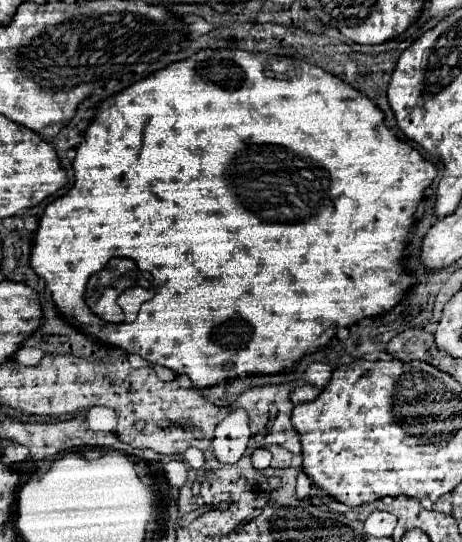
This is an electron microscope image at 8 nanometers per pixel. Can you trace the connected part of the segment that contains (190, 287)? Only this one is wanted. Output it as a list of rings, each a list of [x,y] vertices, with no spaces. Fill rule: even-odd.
[[[206,49],[198,51],[186,61],[172,63],[170,67],[152,73],[150,77],[134,83],[112,99],[106,99],[98,107],[92,125],[86,129],[86,141],[80,143],[76,149],[76,183],[72,185],[68,195],[54,199],[46,207],[32,247],[30,265],[40,277],[44,277],[54,303],[64,311],[66,317],[88,327],[88,333],[104,343],[124,349],[126,353],[136,353],[152,365],[162,365],[178,375],[190,377],[192,385],[198,389],[246,375],[278,375],[284,371],[294,371],[304,355],[312,355],[318,349],[326,347],[336,335],[338,327],[352,327],[366,317],[388,313],[408,295],[410,287],[418,283],[404,269],[402,259],[406,249],[406,237],[416,219],[414,213],[424,199],[424,191],[436,179],[438,167],[432,161],[424,159],[418,149],[410,147],[406,141],[400,141],[384,125],[384,113],[366,95],[360,95],[360,91],[344,83],[340,77],[298,59],[292,59],[292,75],[288,79],[266,77],[266,73],[274,73],[270,61],[284,61],[284,57],[270,57],[266,53],[248,53],[238,49],[218,49],[212,53],[212,49]],[[382,189],[384,215],[368,215],[362,217],[362,221],[354,221],[354,217],[334,215],[334,199],[338,199],[338,195],[358,199],[362,195],[380,193]],[[114,257],[132,259],[136,261],[140,271],[148,271],[152,275],[154,297],[142,305],[136,321],[132,323],[106,323],[96,317],[84,301],[90,275],[94,271],[100,271]]]

